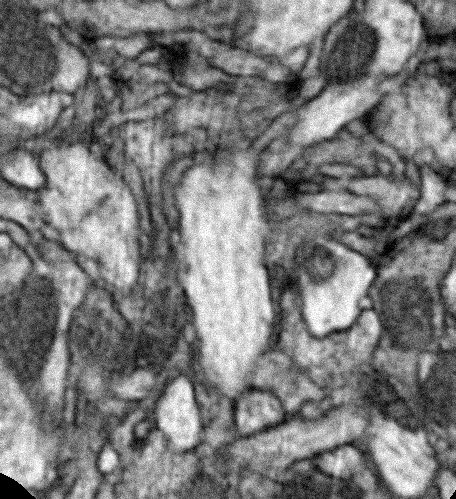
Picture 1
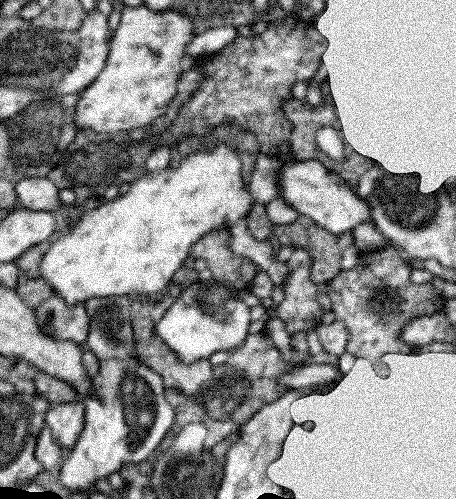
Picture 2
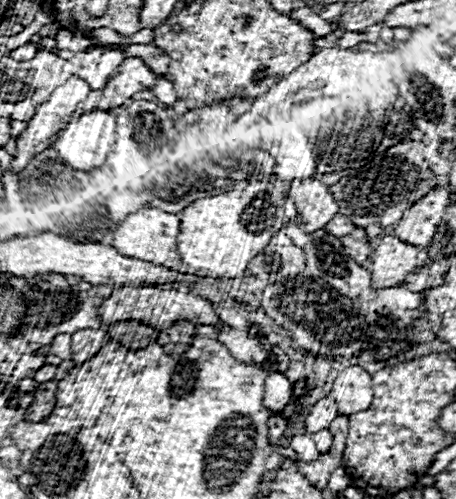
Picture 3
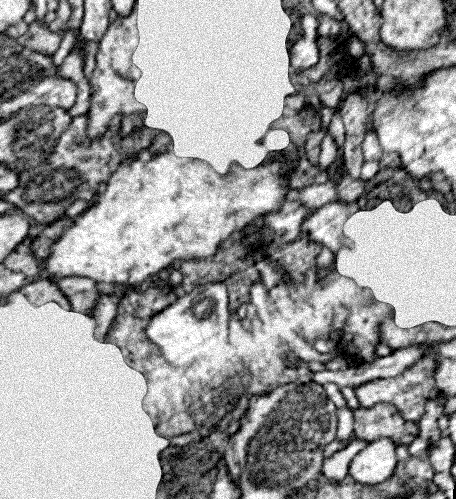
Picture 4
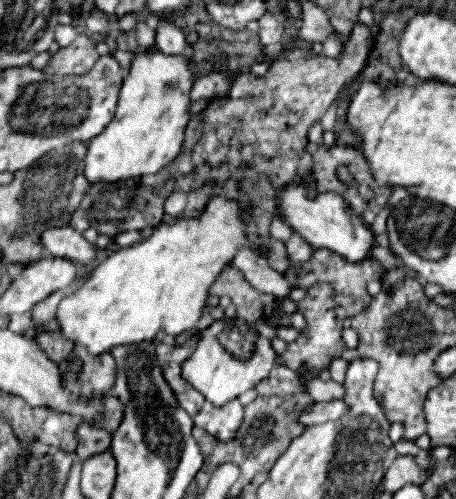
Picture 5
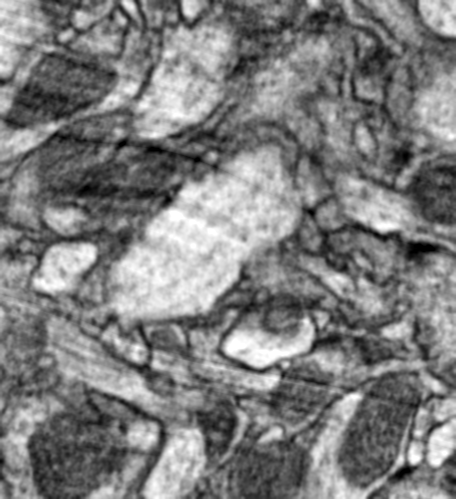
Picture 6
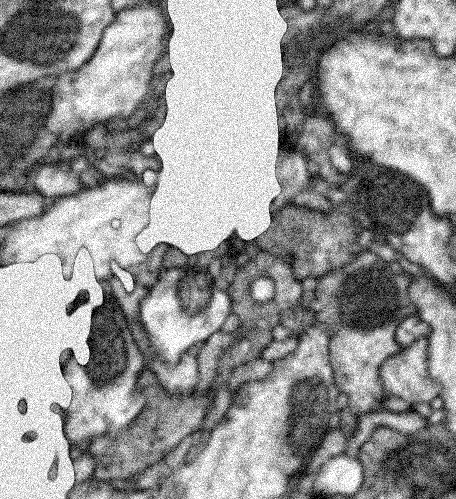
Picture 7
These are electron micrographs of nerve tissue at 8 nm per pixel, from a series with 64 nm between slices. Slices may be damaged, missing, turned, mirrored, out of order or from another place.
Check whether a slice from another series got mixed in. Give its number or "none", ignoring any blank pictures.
3

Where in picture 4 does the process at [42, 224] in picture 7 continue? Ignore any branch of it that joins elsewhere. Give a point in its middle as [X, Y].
[170, 208]

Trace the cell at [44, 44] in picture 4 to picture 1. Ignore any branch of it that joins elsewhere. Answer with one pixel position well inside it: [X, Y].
[11, 272]

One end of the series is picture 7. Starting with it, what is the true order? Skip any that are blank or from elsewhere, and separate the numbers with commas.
7, 5, 2, 6, 1, 4

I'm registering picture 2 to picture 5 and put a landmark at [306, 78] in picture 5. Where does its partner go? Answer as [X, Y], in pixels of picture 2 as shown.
[293, 43]

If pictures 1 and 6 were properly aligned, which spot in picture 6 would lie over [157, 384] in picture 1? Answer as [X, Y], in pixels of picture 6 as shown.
[70, 230]

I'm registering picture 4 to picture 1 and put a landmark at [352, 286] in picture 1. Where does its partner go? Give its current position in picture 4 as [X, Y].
[201, 344]

